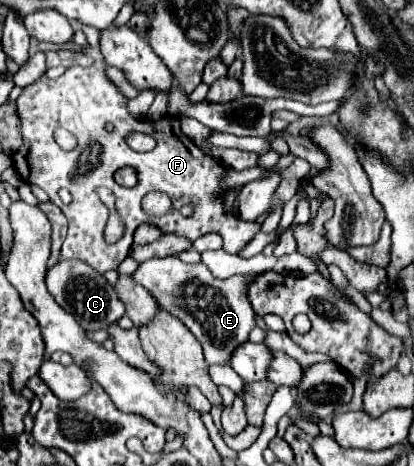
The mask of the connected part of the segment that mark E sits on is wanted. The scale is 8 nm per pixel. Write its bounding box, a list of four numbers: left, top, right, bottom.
[133,257,255,365]

